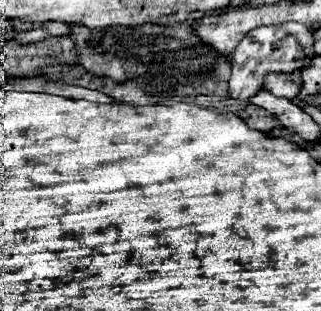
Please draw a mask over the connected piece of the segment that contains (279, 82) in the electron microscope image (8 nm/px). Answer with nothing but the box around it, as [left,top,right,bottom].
[265,74,301,98]

